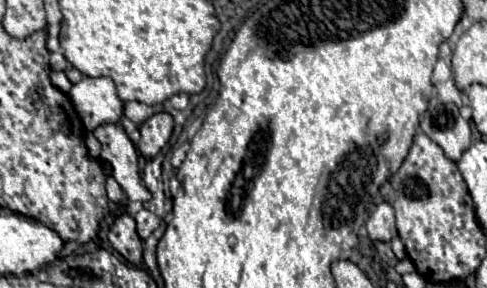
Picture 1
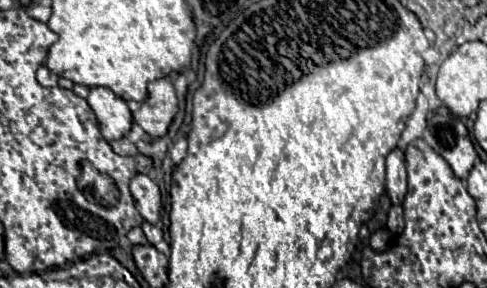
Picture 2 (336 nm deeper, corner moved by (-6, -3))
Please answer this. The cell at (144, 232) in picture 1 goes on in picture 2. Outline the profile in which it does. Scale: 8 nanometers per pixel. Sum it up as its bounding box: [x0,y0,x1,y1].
[141,222,163,244]

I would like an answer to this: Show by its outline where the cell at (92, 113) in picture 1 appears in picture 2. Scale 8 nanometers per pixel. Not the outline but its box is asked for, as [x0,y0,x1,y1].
[87,88,133,142]

